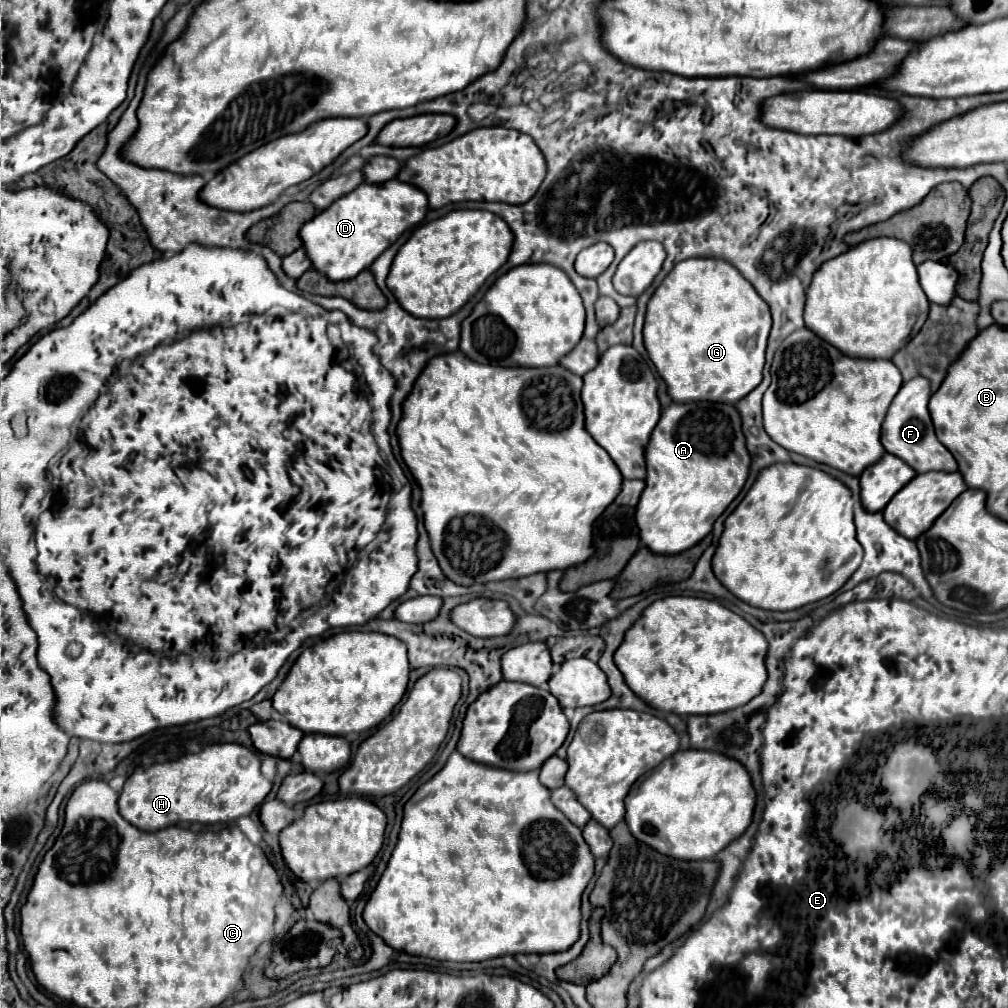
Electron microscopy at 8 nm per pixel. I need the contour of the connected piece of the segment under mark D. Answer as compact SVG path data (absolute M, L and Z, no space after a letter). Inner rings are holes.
M397 179L381 185L361 183L361 187L337 199L331 207L307 221L301 227L299 237L315 271L323 271L323 275L333 281L353 279L367 269L393 241L397 241L405 229L409 229L405 219L409 211L415 211L415 225L427 213L427 199L417 187Z

